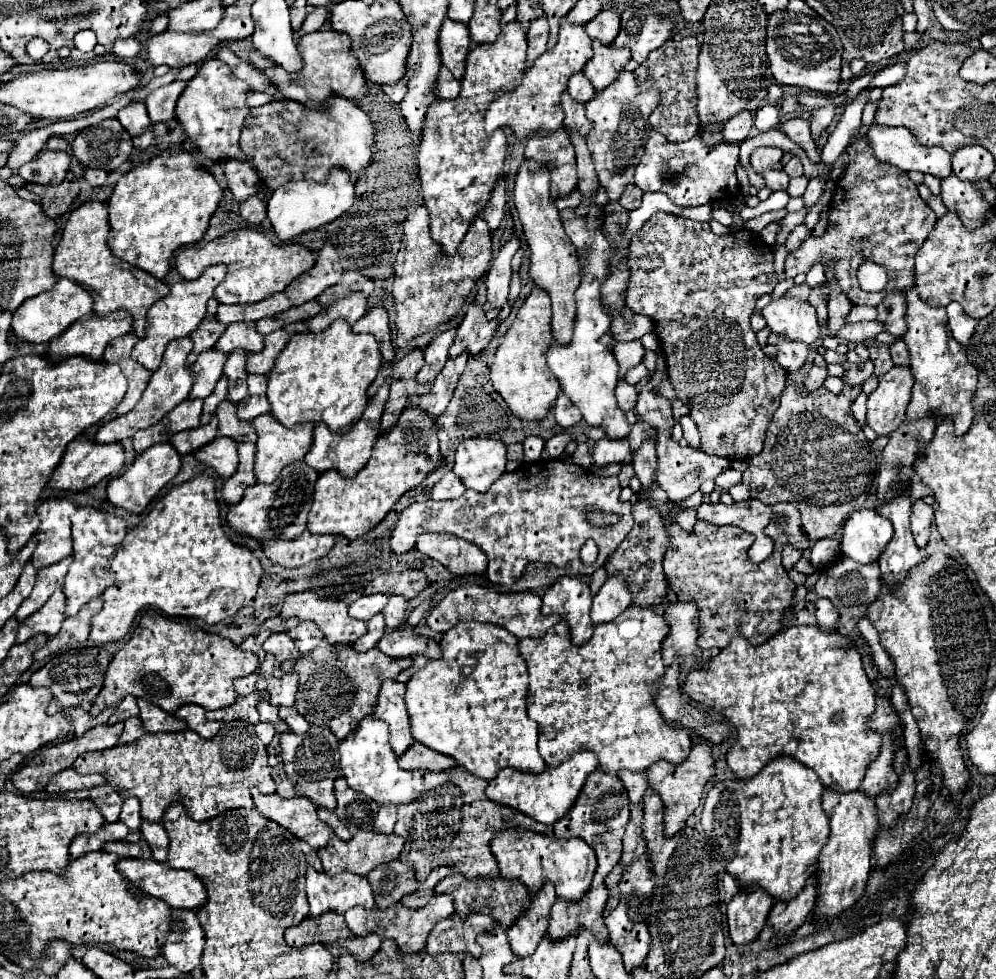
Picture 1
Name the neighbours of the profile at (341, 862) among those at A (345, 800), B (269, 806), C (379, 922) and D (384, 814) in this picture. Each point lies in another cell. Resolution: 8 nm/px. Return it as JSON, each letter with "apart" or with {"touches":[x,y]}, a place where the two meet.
{"A":{"touches":[364,829]},"B":{"touches":[327,842]},"C":"apart","D":{"touches":[382,832]}}

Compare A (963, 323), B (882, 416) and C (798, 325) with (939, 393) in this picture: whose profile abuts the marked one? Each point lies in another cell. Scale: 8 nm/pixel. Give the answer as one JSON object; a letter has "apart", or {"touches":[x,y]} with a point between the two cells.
{"A":{"touches":[950,330]},"B":{"touches":[911,389]},"C":"apart"}

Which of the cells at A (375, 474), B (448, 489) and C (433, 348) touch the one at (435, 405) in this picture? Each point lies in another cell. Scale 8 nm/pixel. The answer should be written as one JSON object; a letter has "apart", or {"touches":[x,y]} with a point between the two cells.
{"A":{"touches":[422,408]},"B":"apart","C":{"touches":[439,371]}}

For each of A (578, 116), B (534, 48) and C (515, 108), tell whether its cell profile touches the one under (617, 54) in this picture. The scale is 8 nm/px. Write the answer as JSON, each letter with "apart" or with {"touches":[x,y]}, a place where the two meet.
{"A":"apart","B":"apart","C":{"touches":[591,55]}}

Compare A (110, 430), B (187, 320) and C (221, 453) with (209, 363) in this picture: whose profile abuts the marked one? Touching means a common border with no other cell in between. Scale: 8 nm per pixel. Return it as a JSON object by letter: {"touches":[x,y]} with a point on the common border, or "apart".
{"A":{"touches":[193,380]},"B":"apart","C":"apart"}

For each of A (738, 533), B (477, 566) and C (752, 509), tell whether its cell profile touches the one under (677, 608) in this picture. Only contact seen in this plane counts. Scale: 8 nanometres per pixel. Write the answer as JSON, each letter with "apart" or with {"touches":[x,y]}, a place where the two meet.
{"A":{"touches":[698,614]},"B":"apart","C":"apart"}

